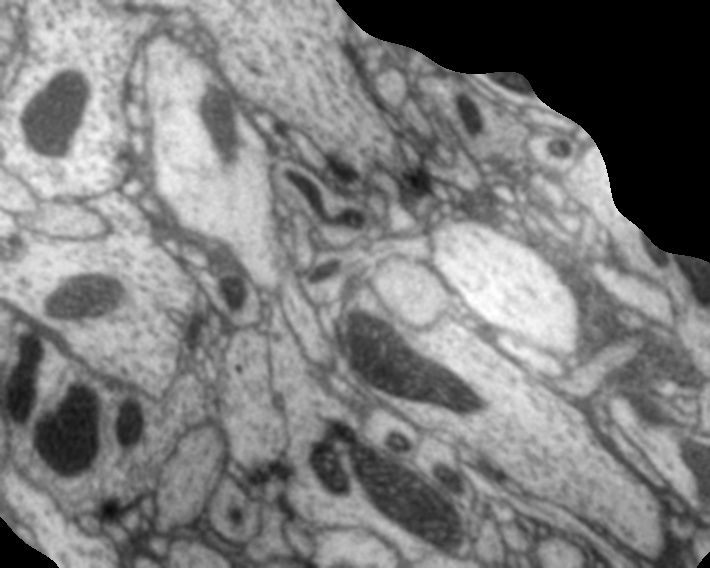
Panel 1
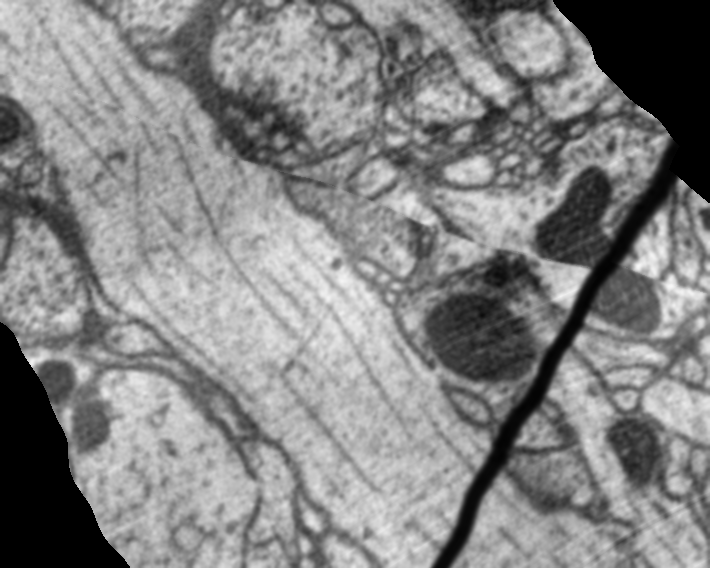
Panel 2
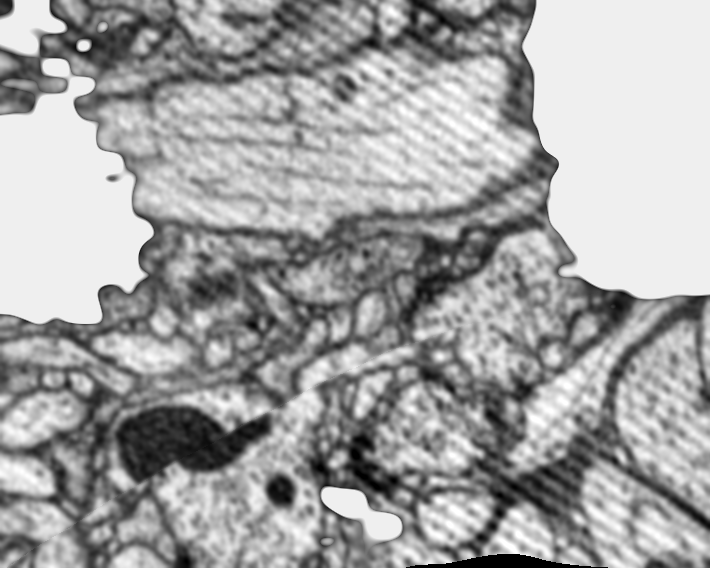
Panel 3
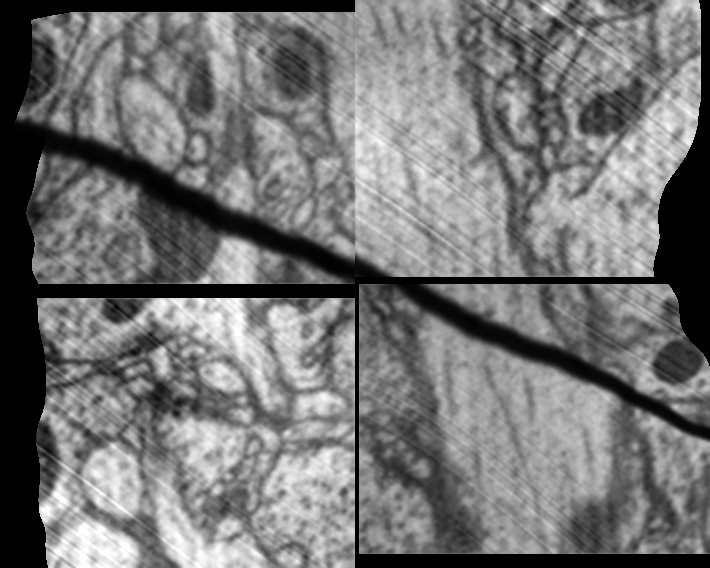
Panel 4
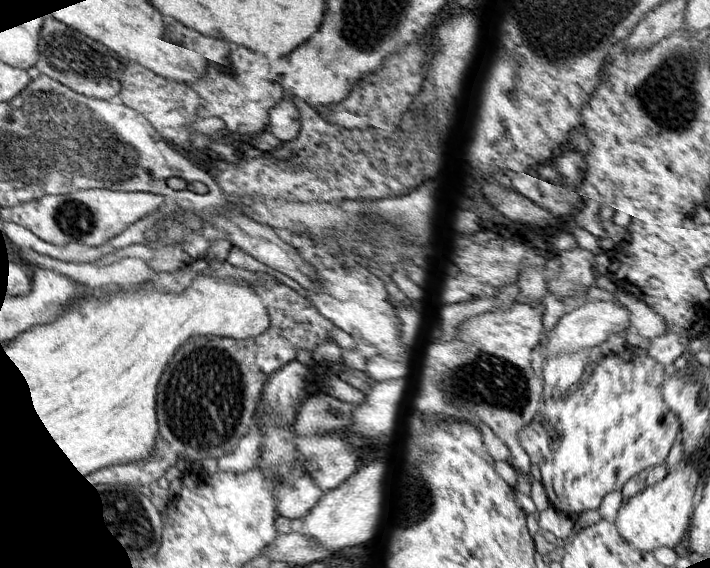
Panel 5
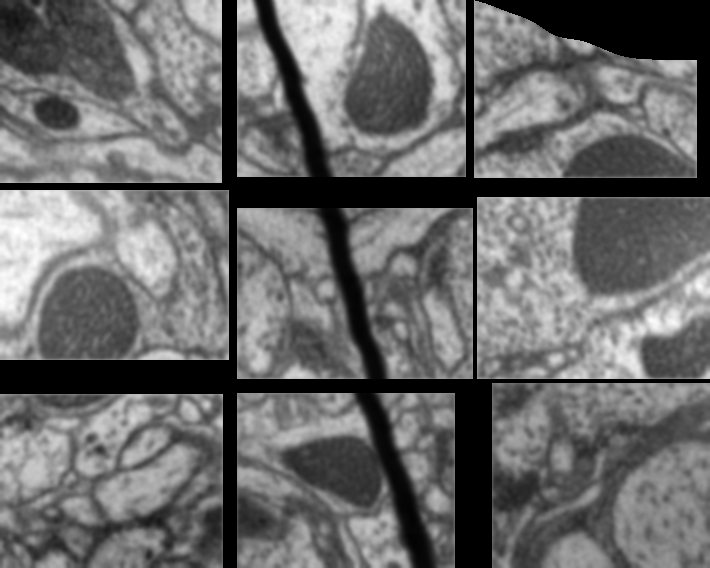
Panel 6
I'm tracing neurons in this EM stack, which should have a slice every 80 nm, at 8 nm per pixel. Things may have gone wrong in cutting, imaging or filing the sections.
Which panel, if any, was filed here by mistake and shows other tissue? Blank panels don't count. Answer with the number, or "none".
1

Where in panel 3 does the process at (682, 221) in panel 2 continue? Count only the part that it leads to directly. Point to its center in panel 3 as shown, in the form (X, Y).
(146, 525)

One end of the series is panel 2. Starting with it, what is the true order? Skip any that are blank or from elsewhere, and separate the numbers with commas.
2, 4, 3, 5, 6

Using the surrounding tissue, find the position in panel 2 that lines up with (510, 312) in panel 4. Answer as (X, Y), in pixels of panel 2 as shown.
(267, 375)

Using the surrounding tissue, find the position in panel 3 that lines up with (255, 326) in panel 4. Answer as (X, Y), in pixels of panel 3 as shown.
(279, 375)

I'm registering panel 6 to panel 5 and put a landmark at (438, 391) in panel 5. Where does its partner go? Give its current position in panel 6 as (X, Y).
(305, 462)

